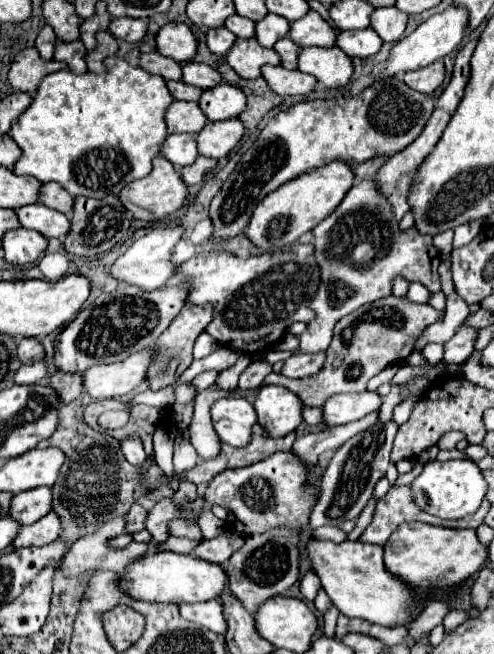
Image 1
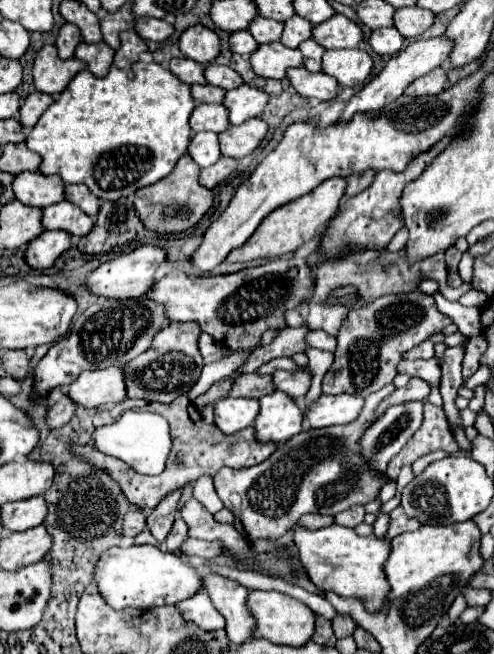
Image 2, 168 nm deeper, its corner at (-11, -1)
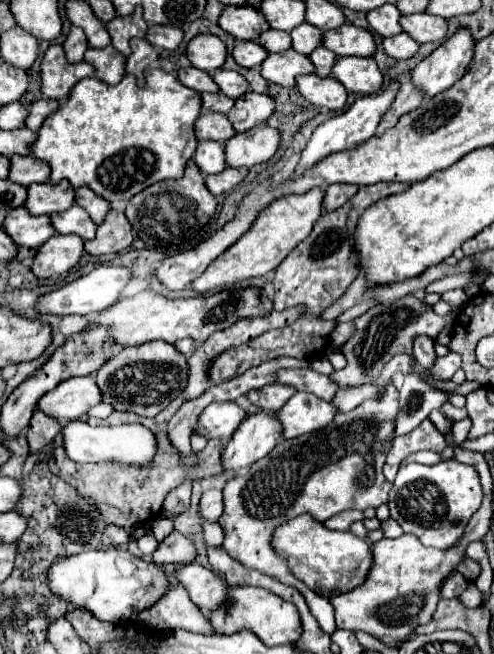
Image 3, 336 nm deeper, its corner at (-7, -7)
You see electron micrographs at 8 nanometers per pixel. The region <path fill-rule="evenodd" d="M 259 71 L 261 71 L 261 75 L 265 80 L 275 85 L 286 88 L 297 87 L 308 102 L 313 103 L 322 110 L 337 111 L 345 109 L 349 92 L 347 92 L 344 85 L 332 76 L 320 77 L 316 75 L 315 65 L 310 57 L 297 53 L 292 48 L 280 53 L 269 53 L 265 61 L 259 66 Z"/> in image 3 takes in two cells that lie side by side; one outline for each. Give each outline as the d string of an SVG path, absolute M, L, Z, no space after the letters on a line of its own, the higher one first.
M290 48L280 53L269 53L261 66L262 77L281 87L297 87L297 76L315 73L315 65L309 56Z
M312 73L299 75L296 81L302 96L316 107L333 111L345 109L349 92L338 79Z

